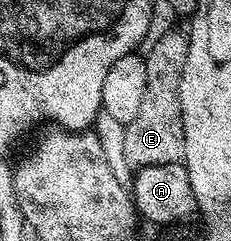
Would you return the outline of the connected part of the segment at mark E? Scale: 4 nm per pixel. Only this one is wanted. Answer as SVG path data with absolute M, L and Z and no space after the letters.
M172 29L152 44L152 48L145 51L146 71L148 72L148 84L144 88L144 101L140 103L140 113L136 120L132 120L121 131L122 154L131 168L139 166L155 166L156 164L172 164L174 162L174 150L182 150L178 146L178 138L182 138L182 126L178 126L178 70L182 70L182 58L186 58L186 42L182 42L182 33Z

